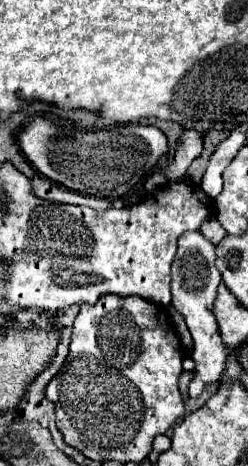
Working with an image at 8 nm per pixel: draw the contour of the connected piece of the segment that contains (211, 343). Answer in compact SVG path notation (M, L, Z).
M185 233L179 239L179 249L173 261L173 299L171 307L183 315L187 329L193 337L193 379L189 383L189 395L199 397L209 383L221 383L225 379L225 363L231 351L225 347L221 339L221 331L217 327L217 319L213 315L213 303L217 297L217 285L221 283L221 273L215 267L215 245L205 239L201 233Z

